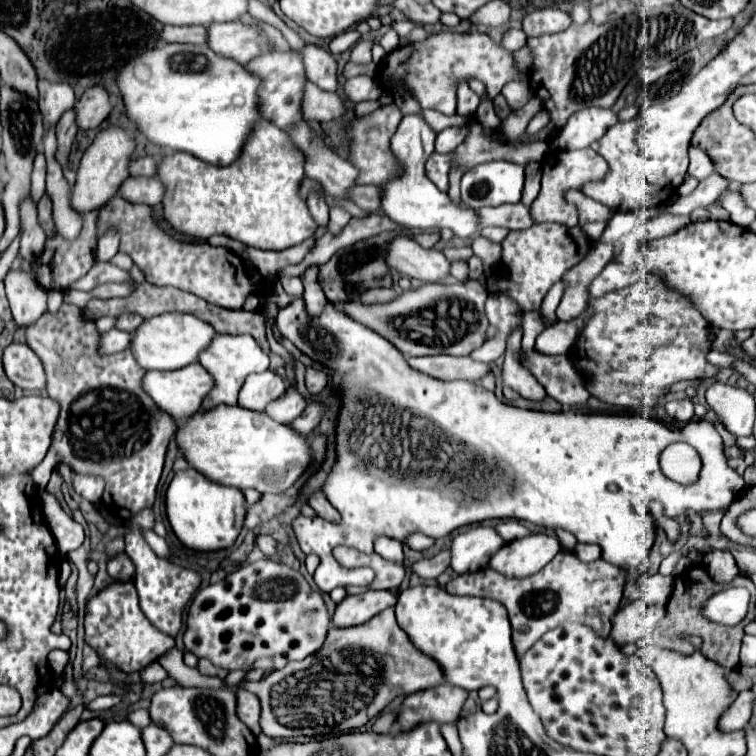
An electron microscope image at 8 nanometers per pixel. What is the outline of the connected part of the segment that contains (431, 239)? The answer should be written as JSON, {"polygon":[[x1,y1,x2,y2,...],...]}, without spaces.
{"polygon":[[423,232,423,234,417,234,417,236,415,236,415,240,417,240,423,248,433,248,433,246,439,242,439,238,441,238,439,232,433,232,433,234]]}

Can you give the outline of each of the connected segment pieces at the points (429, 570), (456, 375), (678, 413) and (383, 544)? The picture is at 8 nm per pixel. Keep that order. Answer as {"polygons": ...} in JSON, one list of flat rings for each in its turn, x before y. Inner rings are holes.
{"polygons":[[[443,550,439,556,433,556,431,560,423,558,415,564,411,564,411,572,425,578,425,580,433,580,449,566,449,562,451,562,451,554,449,554,449,550]],[[421,356,407,358,409,366,421,370,439,380,481,380,487,372,491,372,489,364,475,362,471,356]],[[689,398,685,400,671,400,665,404,665,410,671,418,679,422,689,422,693,418,693,402]],[[377,538,375,542,375,552,389,560,389,562,395,562,395,564,401,564,405,566,405,554,403,554,403,548,401,548,401,542,397,540,391,540,391,538]]]}

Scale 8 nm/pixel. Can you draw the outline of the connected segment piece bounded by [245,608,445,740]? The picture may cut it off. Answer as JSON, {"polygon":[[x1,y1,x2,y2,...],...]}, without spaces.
{"polygon":[[389,608,377,614,377,618,365,622,365,626,331,628,321,650,301,662,289,662,285,668,263,676,259,682,247,682,245,688,261,700,261,730,271,738,287,740,293,736,327,736,331,732,339,734,363,728,397,696,407,696,439,684,445,684,439,664,413,648,407,634,395,620,395,608]]}

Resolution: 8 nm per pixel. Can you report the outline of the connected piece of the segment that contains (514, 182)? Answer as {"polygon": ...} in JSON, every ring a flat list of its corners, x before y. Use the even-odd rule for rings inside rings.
{"polygon":[[513,162,479,164,461,178,461,202,469,208,519,202,525,180,523,172,523,166]]}

